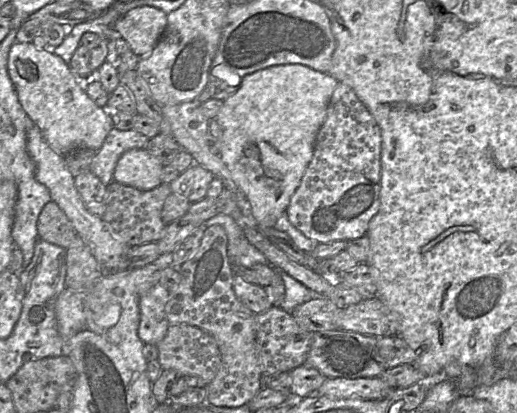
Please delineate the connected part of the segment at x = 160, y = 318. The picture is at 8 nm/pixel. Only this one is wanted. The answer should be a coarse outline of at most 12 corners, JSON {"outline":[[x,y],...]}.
{"outline":[[154,285],[139,300],[138,337],[157,346],[169,323],[169,292]]}

